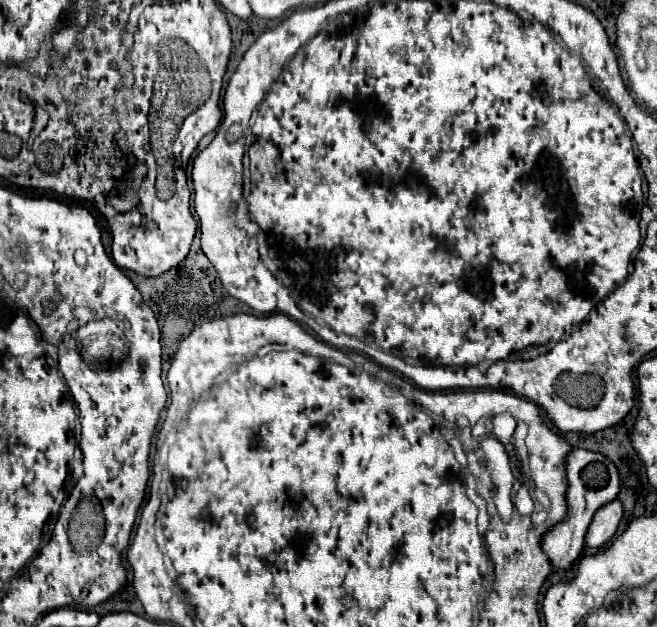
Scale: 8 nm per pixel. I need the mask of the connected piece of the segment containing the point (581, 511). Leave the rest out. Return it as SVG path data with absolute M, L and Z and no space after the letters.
M572 450L570 456L566 458L566 478L568 478L568 490L566 490L566 500L568 500L568 516L564 522L556 524L546 536L544 536L544 552L552 560L552 566L556 570L568 568L574 560L580 558L584 544L586 544L586 534L590 520L594 514L608 502L612 502L618 492L620 492L620 474L612 460L608 460L604 454L590 452L590 450Z

